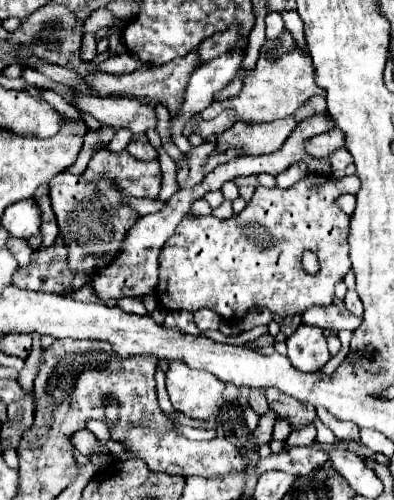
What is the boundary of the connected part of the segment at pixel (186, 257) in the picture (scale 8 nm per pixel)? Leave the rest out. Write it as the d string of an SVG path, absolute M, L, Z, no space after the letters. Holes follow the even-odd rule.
M308 174L286 190L258 186L248 206L228 220L186 214L178 224L176 234L160 252L156 298L166 310L196 312L200 308L210 308L228 322L238 322L238 318L254 306L266 306L282 318L302 314L310 306L330 306L334 298L334 284L351 269L347 242L350 217L334 204L334 200L340 194L356 194L358 190L358 176L334 178L324 174ZM306 250L318 256L320 270L316 274L308 274L302 266L302 254Z

